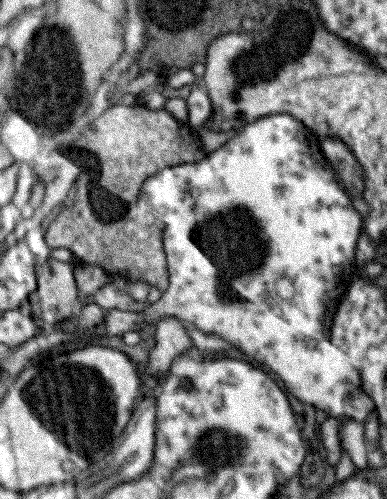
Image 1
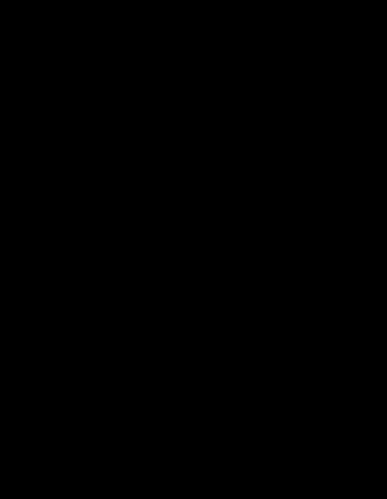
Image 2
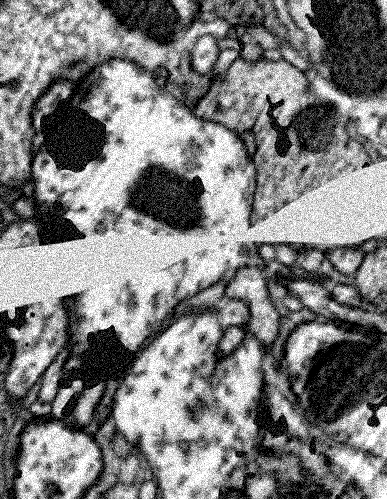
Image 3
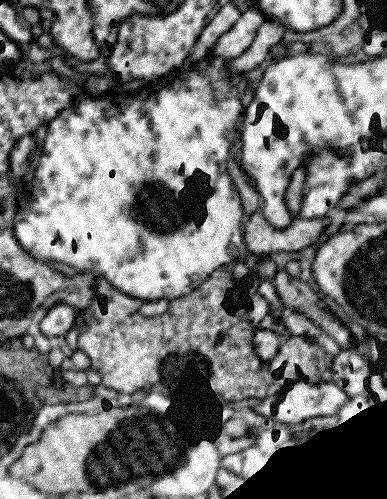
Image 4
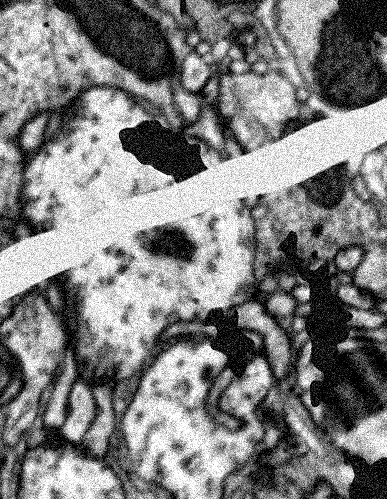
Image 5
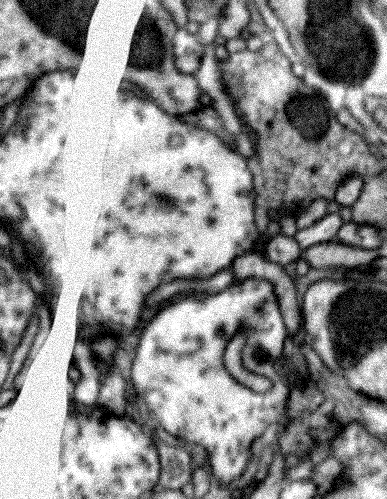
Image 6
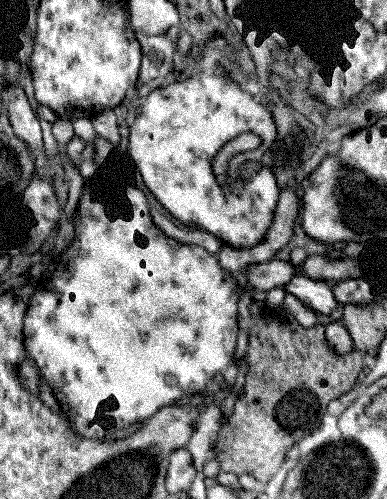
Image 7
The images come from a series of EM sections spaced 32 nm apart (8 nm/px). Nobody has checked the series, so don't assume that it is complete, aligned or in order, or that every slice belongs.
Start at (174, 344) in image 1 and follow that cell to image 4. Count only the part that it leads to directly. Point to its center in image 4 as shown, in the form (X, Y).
(261, 238)

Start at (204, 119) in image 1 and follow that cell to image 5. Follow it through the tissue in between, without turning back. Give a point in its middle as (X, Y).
(194, 75)

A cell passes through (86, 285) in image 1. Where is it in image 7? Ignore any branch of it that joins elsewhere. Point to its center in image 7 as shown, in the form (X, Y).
(340, 341)

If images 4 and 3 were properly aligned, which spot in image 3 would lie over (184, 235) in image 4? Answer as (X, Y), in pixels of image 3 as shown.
(203, 210)

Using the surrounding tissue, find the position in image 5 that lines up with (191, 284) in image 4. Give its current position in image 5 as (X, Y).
(252, 235)

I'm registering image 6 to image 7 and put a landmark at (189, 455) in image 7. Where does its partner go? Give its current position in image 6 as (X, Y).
(198, 66)

